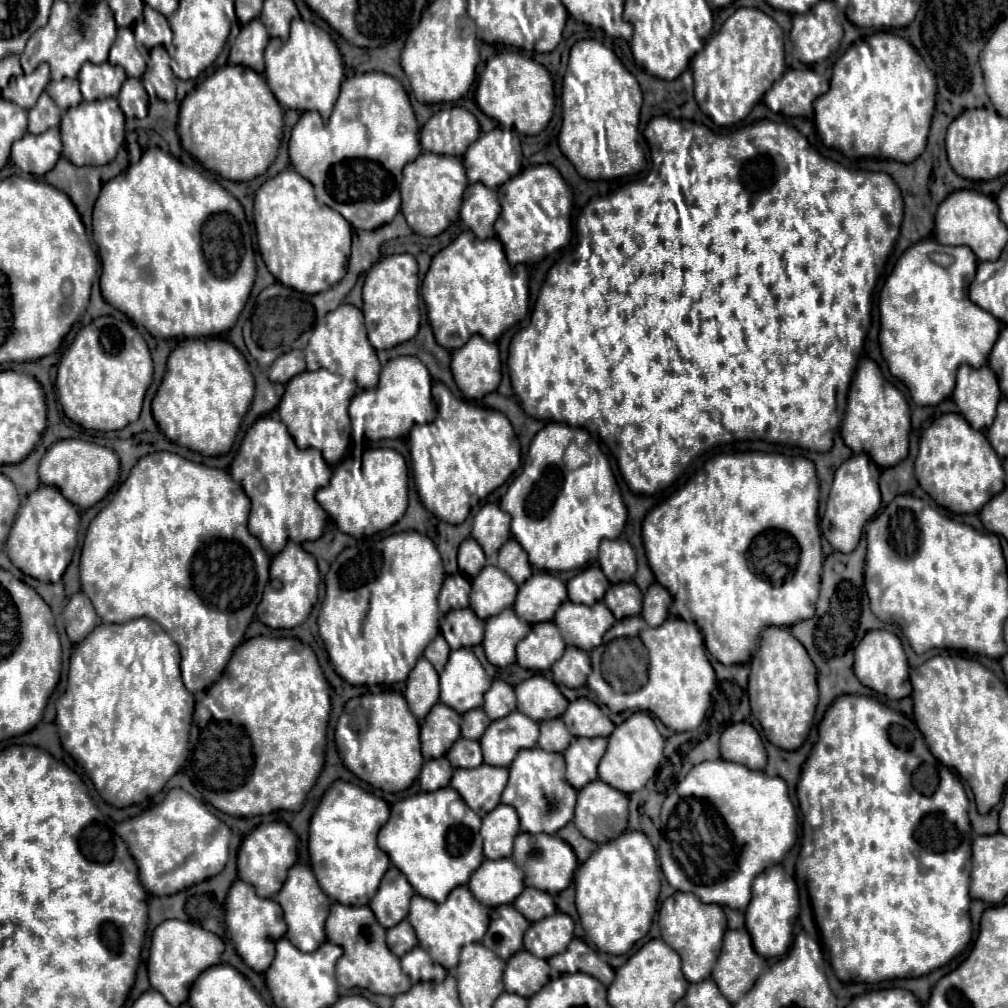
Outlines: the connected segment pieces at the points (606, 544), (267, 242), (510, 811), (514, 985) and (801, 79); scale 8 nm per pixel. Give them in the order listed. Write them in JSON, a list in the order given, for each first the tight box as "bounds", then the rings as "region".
[{"bounds":[599,540,637,584],"region":[[[603,540],[599,546],[599,566],[611,584],[631,582],[637,570],[635,550],[623,540]]]},{"bounds":[255,168,351,294],"region":[[[293,168],[269,178],[255,194],[255,230],[259,240],[259,252],[267,264],[267,270],[285,286],[317,294],[337,284],[347,266],[351,252],[351,224],[339,218],[335,210],[323,206],[315,194],[311,182],[297,174]]]},{"bounds":[481,804,519,858],"region":[[[499,804],[483,818],[481,836],[487,858],[509,858],[513,840],[519,834],[519,818],[513,806]]]},{"bounds":[503,950,549,998],"region":[[[519,950],[507,960],[503,972],[505,992],[529,998],[549,982],[549,964],[527,950]]]},{"bounds":[765,68,829,116],"region":[[[811,68],[787,70],[765,94],[765,104],[783,116],[813,116],[813,100],[829,90],[829,82]]]}]

